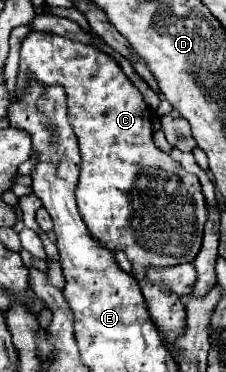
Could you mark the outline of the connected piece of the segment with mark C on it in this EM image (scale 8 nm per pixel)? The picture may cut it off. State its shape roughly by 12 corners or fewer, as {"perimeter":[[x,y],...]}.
{"perimeter":[[31,31],[17,91],[61,85],[79,213],[125,251],[167,349],[185,305],[149,265],[193,261],[205,197],[95,45]]}

